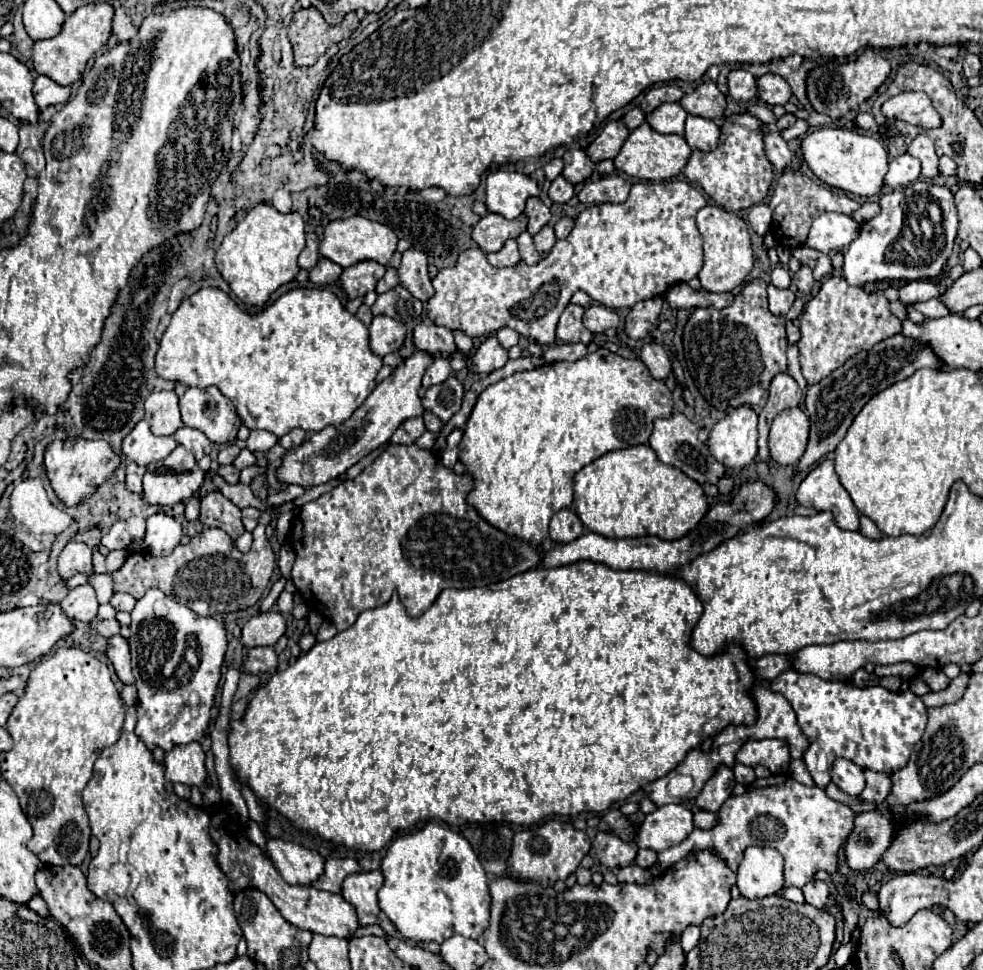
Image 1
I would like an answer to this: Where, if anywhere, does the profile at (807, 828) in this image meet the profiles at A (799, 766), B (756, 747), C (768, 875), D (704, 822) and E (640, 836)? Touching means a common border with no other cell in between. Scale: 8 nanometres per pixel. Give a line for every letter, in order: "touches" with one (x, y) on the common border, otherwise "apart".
A: touches (799, 781)
B: touches (779, 773)
C: touches (771, 848)
D: touches (708, 828)
E: touches (676, 844)

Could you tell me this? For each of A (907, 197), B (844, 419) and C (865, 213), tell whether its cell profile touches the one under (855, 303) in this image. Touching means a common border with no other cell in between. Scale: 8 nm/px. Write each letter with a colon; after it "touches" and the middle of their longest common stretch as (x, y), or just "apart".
A: touches (847, 281)
B: touches (852, 356)
C: apart

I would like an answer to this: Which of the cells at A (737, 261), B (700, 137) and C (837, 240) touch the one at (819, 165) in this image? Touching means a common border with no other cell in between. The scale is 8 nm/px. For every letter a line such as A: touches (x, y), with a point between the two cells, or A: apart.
A: apart
B: apart
C: apart

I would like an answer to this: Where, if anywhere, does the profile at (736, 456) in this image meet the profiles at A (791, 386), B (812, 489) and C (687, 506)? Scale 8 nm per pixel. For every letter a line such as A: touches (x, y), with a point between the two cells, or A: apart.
A: touches (758, 434)
B: apart
C: apart

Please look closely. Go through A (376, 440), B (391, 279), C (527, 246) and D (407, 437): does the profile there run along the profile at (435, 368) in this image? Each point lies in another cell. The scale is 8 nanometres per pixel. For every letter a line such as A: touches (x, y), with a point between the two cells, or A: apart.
A: touches (425, 371)
B: apart
C: apart
D: apart

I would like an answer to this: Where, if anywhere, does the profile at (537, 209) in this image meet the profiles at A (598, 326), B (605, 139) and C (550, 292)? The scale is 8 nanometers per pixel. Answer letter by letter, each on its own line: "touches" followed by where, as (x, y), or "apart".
A: apart
B: apart
C: apart

